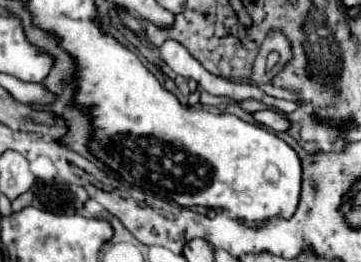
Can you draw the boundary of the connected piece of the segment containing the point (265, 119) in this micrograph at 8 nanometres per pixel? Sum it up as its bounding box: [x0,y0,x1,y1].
[254,110,290,132]

